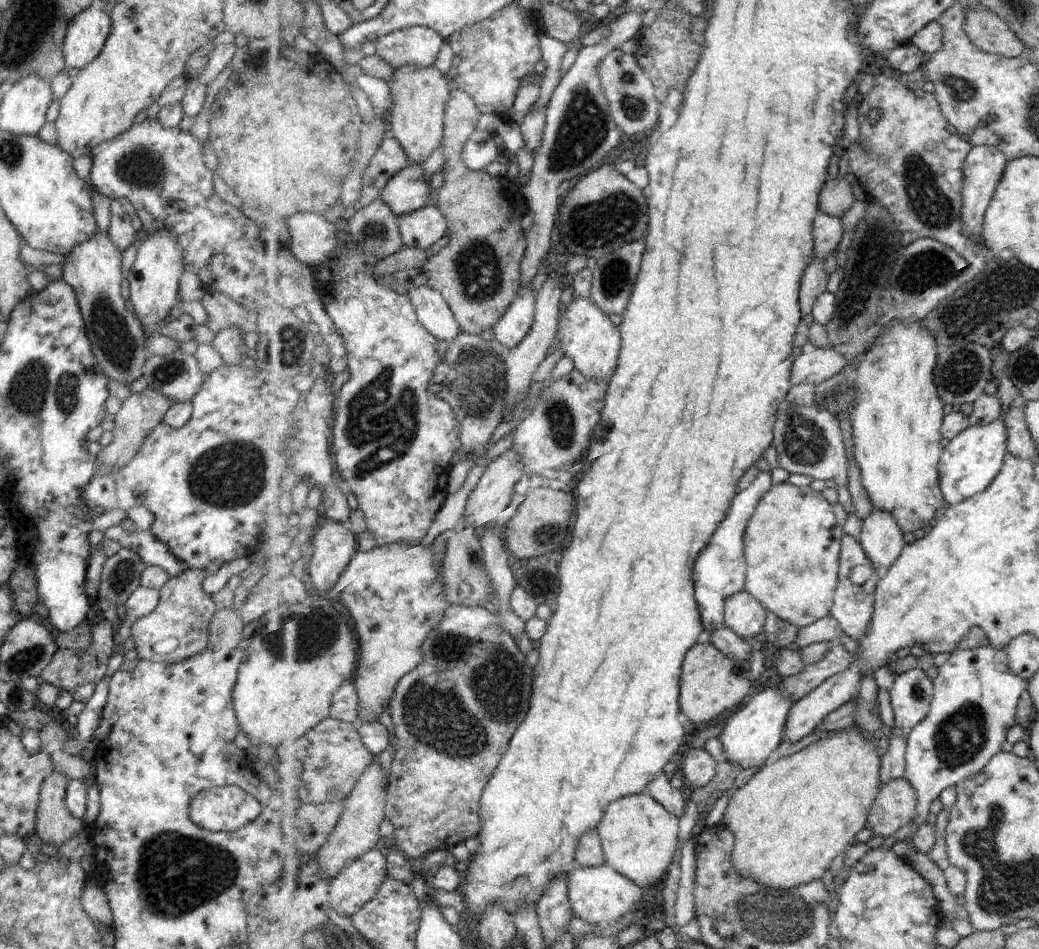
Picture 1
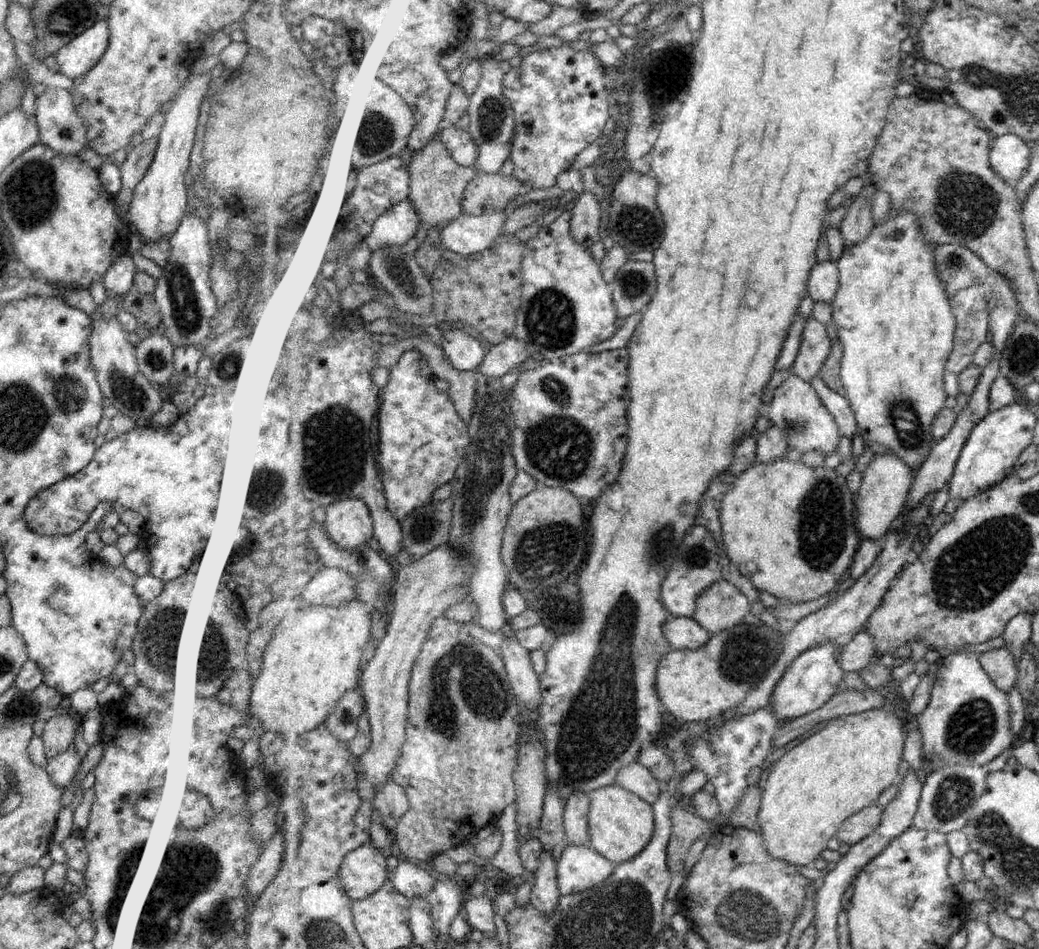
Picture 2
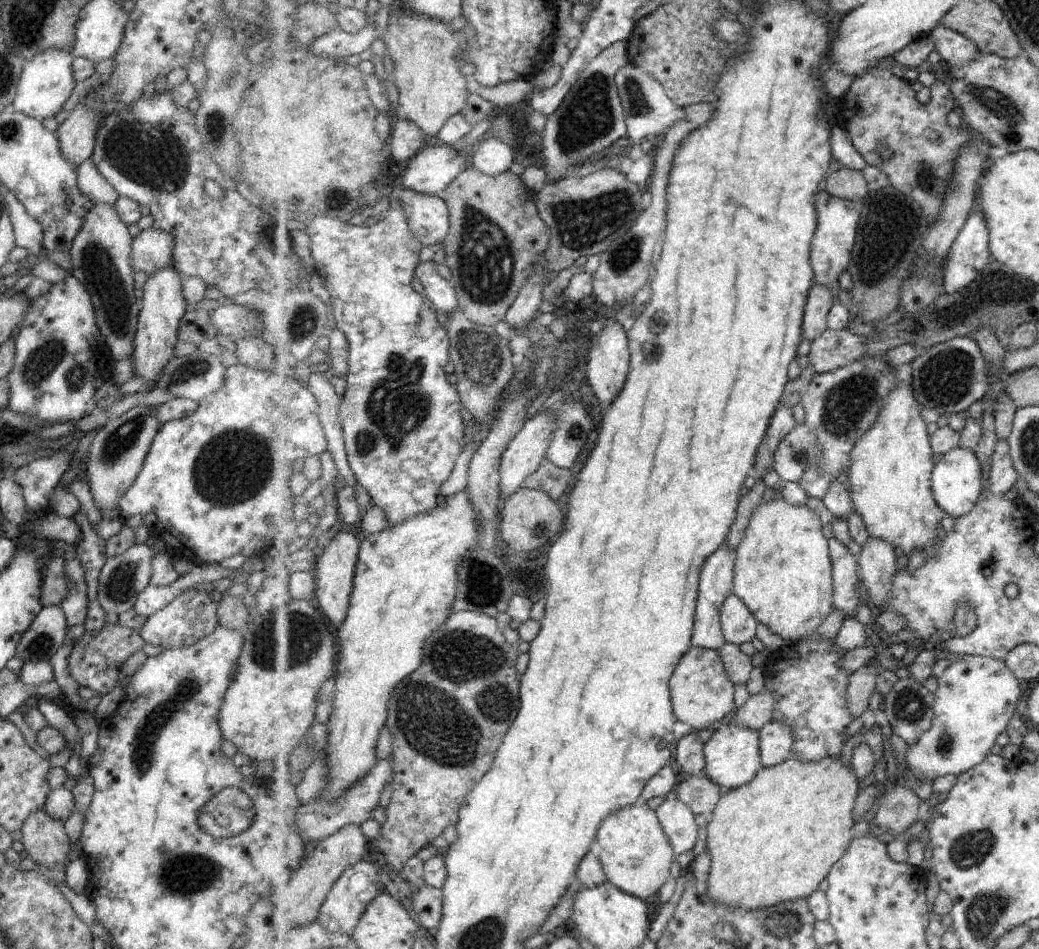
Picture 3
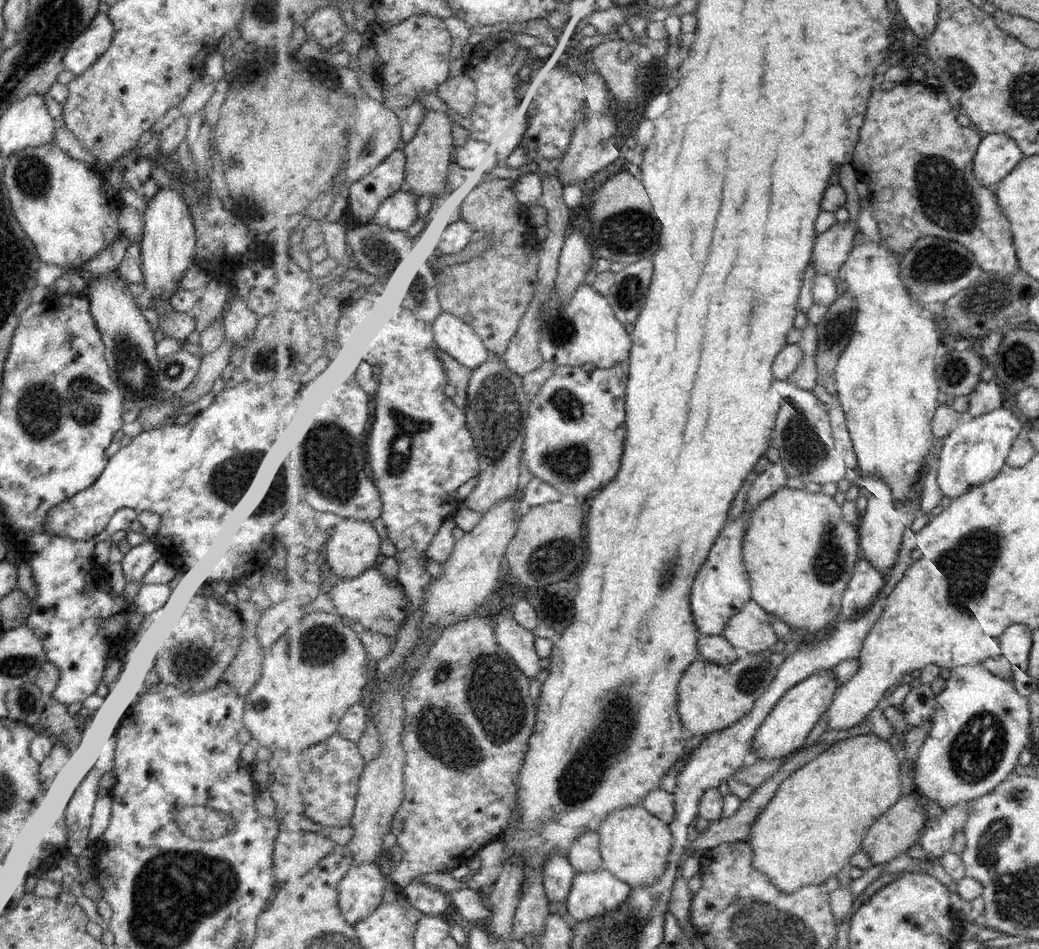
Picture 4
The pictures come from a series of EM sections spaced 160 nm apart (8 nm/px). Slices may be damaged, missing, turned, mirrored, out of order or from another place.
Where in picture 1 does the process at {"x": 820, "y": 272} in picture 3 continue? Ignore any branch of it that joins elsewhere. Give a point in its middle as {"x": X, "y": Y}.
{"x": 829, "y": 230}

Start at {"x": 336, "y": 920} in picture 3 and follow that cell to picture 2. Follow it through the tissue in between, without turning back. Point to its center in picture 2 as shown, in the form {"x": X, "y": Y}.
{"x": 365, "y": 871}

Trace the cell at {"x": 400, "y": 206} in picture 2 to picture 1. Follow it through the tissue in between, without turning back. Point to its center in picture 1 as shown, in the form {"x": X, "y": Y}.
{"x": 411, "y": 191}

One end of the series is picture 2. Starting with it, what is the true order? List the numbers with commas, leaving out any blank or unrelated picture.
2, 4, 1, 3

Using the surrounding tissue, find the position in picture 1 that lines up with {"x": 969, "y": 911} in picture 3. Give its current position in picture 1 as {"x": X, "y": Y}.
{"x": 977, "y": 907}

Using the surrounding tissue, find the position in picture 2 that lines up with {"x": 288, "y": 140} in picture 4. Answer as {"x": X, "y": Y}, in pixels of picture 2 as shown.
{"x": 280, "y": 133}

